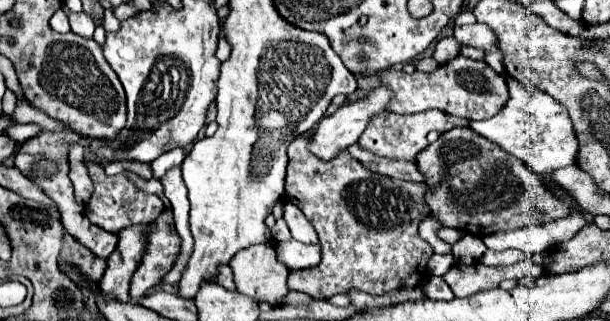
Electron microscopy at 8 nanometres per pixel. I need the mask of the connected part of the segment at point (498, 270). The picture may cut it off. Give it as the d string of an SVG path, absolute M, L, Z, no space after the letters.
M481 263L475 265L459 265L451 267L445 275L447 285L455 293L455 297L469 297L479 291L495 289L503 279L517 279L517 277L533 277L537 279L541 271L533 263L515 263L507 267L485 267Z

